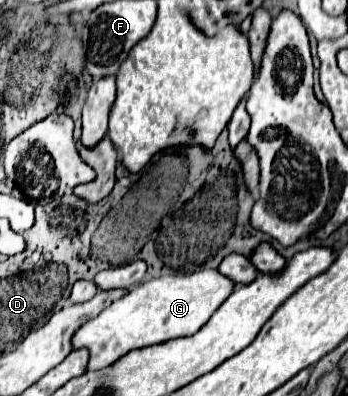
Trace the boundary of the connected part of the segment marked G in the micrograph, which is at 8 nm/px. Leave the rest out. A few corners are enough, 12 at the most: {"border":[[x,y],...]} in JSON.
{"border":[[213,268],[131,288],[73,336],[87,370],[191,336],[231,296]]}

